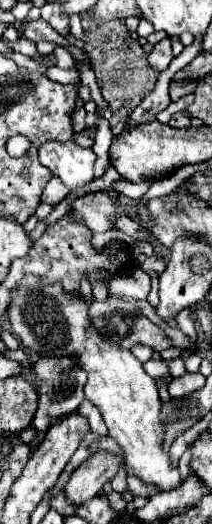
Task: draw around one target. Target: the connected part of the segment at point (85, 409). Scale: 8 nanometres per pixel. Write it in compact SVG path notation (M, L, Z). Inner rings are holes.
M85 399L78 408L78 413L86 417L89 422L90 431L101 436L107 436L108 430L98 408Z

